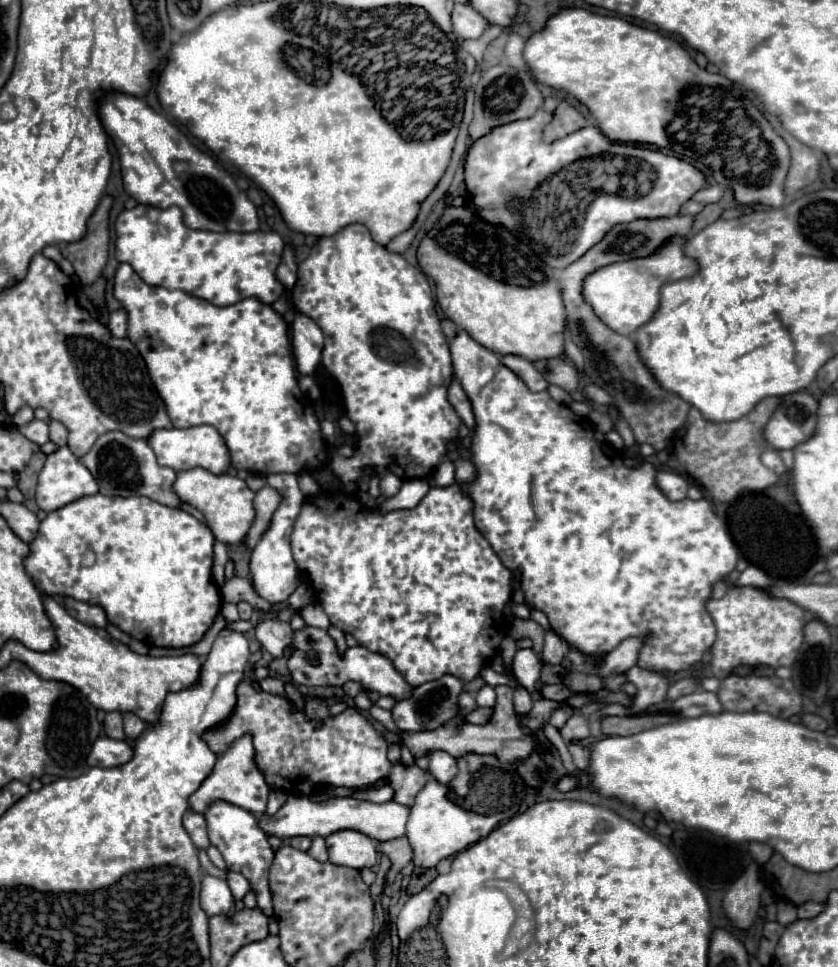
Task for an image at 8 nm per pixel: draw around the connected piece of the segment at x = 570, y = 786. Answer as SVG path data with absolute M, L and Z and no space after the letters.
M562 776L562 778L556 782L556 790L560 790L560 792L576 790L576 788L578 788L578 782L580 782L578 776Z

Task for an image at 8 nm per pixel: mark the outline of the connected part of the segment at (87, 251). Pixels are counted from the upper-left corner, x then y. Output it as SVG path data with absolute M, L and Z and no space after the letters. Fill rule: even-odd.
M104 196L96 208L96 212L92 214L92 218L88 220L88 230L86 236L78 242L70 242L70 244L62 244L62 256L68 258L74 266L76 276L80 278L82 284L92 284L102 268L106 266L106 258L108 258L108 210L110 210L112 198Z

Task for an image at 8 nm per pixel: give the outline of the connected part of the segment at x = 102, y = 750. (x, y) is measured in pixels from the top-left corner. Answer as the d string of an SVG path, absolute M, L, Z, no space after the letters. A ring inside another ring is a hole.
M98 738L92 744L90 758L86 758L86 764L112 768L112 766L128 762L130 758L132 758L132 746L128 742L114 740L114 738Z

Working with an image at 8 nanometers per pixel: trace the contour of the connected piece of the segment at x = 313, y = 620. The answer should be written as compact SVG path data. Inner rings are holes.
M310 604L310 606L302 608L302 618L306 620L306 624L308 624L308 626L314 626L314 628L328 630L328 626L330 626L328 616L324 614L322 606L318 606L318 604Z

